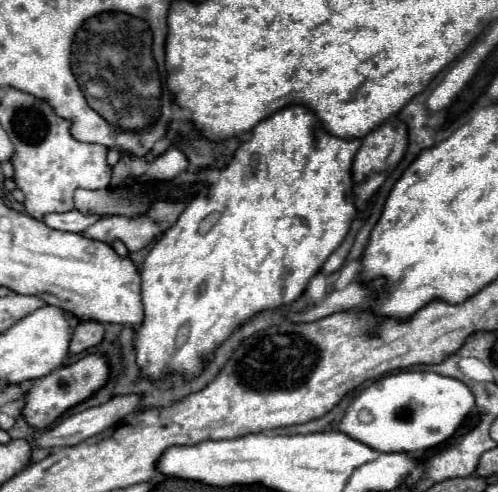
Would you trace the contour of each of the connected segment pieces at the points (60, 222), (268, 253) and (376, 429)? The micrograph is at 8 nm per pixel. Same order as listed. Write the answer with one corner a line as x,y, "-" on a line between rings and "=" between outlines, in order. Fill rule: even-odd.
70,210
62,214
46,214
44,224
56,230
66,230
66,232
84,232
88,226
92,226
100,216
96,214
80,214
80,210
=
288,106
288,108
272,114
270,118
266,118
254,126
252,138
242,142
242,146
238,146
232,160
226,162
226,168
220,170
220,174
218,174
220,178
214,184
208,184
198,196
192,198
188,208
180,214
178,222
158,238
156,246
148,252
148,256
144,260
140,274
142,274
142,304
144,304
146,316
144,316
142,326
136,330
136,340
134,340
136,362
138,362
144,376
162,378
168,372
186,372
186,374
200,372
202,360
212,358
214,348
220,342
224,342
240,324
244,324
248,318
252,318
260,310
290,304
304,292
308,280
320,270
320,266
326,262
326,258
340,246
340,242
348,234
352,218
356,216
356,196
352,190
352,160
354,160
358,148
360,148
358,138
338,138
338,136
328,134
322,128
322,124
316,120
316,116
308,108
302,108
302,106
-
216,212
220,212
220,220
208,232
202,234
200,222
206,216
216,214
=
396,372
364,388
348,406
336,430
380,452
430,450
446,442
474,406
474,394
464,382
436,372

